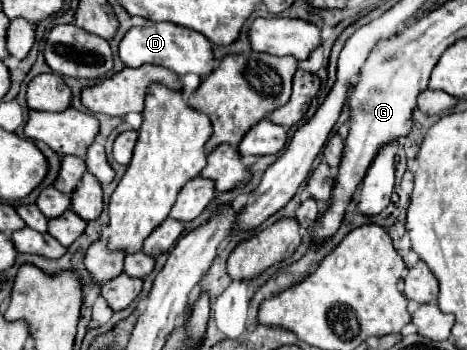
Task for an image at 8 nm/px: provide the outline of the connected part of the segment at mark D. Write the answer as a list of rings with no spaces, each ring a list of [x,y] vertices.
[[[145,22],[143,26],[129,28],[119,44],[119,58],[123,60],[125,66],[131,66],[131,68],[137,68],[143,64],[157,64],[173,70],[179,76],[187,72],[205,76],[213,70],[213,62],[215,62],[211,42],[205,40],[203,34],[197,34],[173,22]]]

